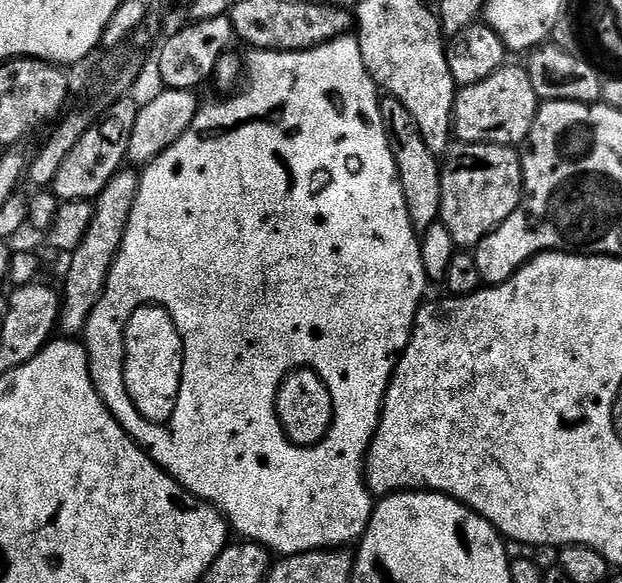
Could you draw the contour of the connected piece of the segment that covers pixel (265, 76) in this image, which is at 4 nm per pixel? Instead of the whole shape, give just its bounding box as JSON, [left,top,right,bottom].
[83,35,427,558]

